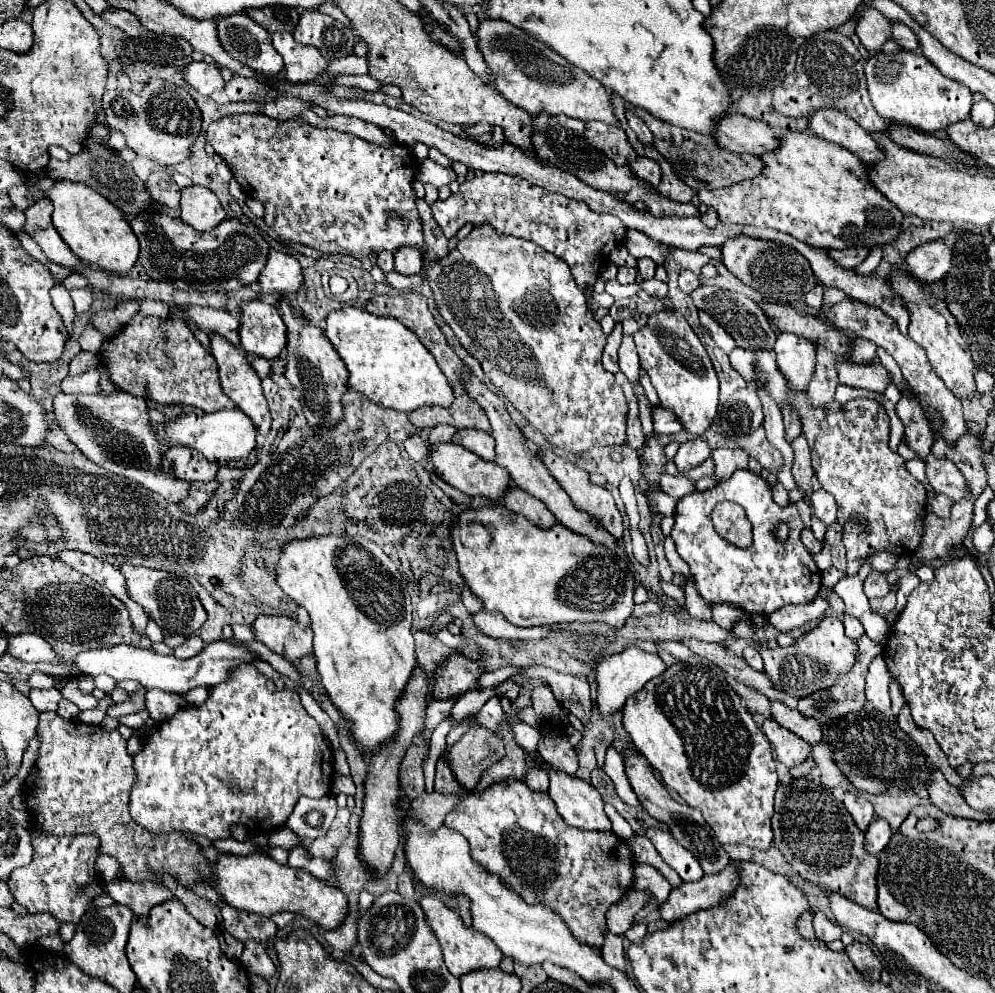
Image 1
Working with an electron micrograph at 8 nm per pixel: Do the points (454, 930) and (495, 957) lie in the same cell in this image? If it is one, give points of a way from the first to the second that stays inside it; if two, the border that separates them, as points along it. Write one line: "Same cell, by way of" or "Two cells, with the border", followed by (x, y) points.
Same cell, by way of (475, 943)

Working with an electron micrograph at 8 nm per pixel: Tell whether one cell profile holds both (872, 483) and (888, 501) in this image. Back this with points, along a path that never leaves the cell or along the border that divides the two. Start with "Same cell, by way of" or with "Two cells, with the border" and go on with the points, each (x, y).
Same cell, by way of (888, 494)

